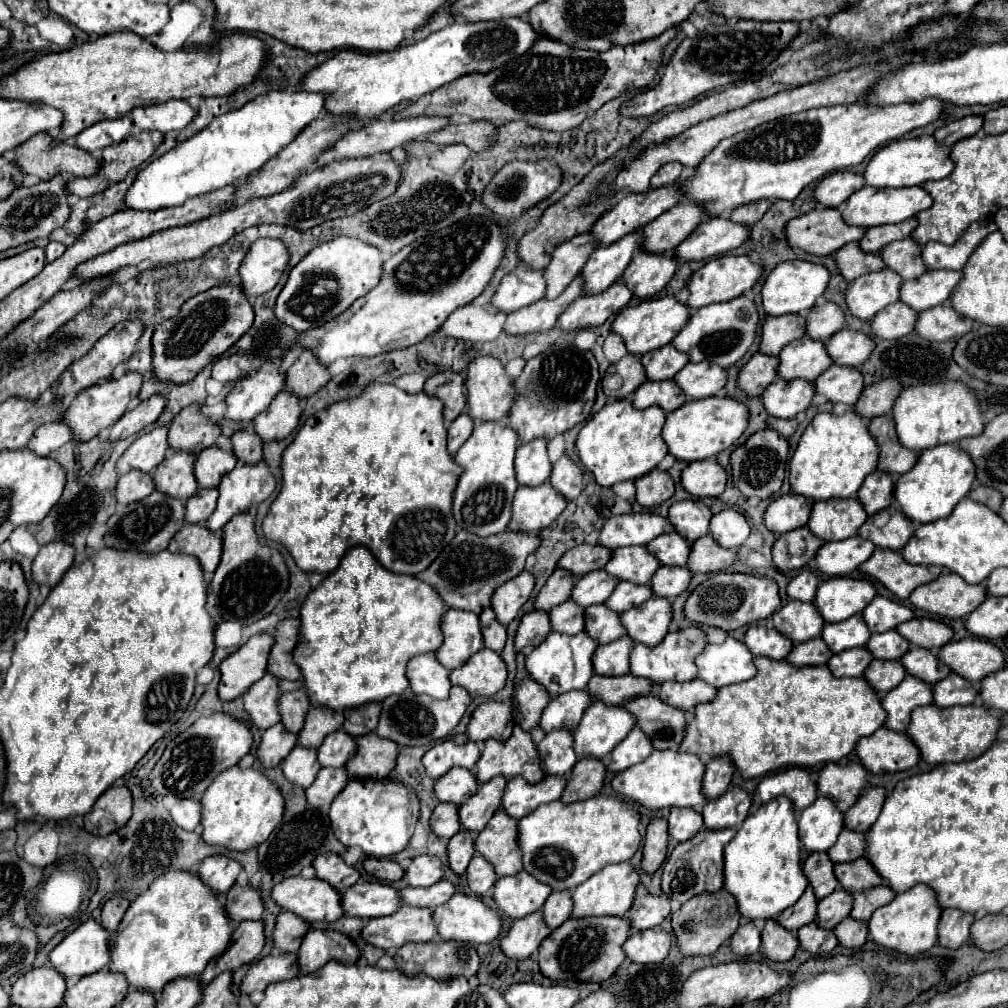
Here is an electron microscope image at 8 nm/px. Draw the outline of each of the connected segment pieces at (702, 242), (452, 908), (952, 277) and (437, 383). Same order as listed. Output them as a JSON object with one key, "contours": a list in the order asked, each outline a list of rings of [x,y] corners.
{"contours":[[[[728,217],[706,219],[696,231],[676,247],[676,257],[682,261],[702,261],[740,247],[750,237],[750,227],[732,223]]],[[[456,893],[448,903],[434,909],[438,937],[442,941],[490,943],[500,937],[500,915],[476,895]]],[[[928,271],[918,279],[904,281],[900,301],[916,311],[926,311],[930,307],[948,303],[962,277],[962,271]]],[[[444,371],[430,377],[424,385],[428,395],[434,395],[444,401],[444,419],[450,423],[466,409],[466,387],[464,375],[454,371]]]]}

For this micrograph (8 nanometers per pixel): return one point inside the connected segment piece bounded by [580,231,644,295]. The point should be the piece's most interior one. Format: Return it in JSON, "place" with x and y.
{"place":[607,264]}

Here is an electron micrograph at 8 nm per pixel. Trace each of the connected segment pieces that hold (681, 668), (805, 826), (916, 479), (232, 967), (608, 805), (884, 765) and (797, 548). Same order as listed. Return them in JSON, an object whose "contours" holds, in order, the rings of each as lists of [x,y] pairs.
{"contours":[[[[688,625],[686,629],[668,633],[660,643],[660,647],[644,647],[642,643],[636,643],[630,655],[630,673],[636,677],[652,679],[656,685],[664,681],[690,681],[696,677],[694,659],[706,649],[706,645],[708,645],[706,633],[698,625]]],[[[820,795],[798,819],[800,841],[808,851],[828,851],[836,845],[840,831],[844,829],[844,815],[824,795]]],[[[956,443],[936,445],[928,451],[924,451],[918,459],[918,463],[904,475],[896,479],[894,487],[894,499],[898,501],[900,509],[914,521],[914,523],[932,523],[938,519],[944,519],[952,513],[952,509],[962,501],[968,491],[972,489],[972,483],[976,479],[976,467],[972,463],[972,457]]],[[[242,921],[232,935],[230,947],[208,963],[202,973],[202,983],[208,985],[224,971],[236,971],[238,967],[256,959],[264,947],[264,921]]],[[[596,795],[578,803],[544,803],[518,821],[524,871],[548,883],[554,891],[574,889],[602,867],[630,861],[642,843],[638,825],[638,807],[612,795]]],[[[880,727],[874,735],[860,739],[856,753],[860,757],[860,763],[870,773],[906,771],[920,759],[916,745],[908,739],[906,733],[888,731],[886,727]]],[[[808,527],[794,529],[790,533],[784,533],[778,537],[772,549],[772,559],[774,565],[788,573],[788,571],[798,571],[802,569],[810,559],[814,559],[816,551],[824,545],[822,539],[816,539]]]]}

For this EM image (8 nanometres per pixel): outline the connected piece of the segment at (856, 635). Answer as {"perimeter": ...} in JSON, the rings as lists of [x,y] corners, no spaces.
{"perimeter":[[[854,615],[840,623],[826,623],[822,639],[832,649],[832,653],[840,653],[852,647],[866,645],[870,639],[870,631],[868,625],[862,621],[862,615]]]}

